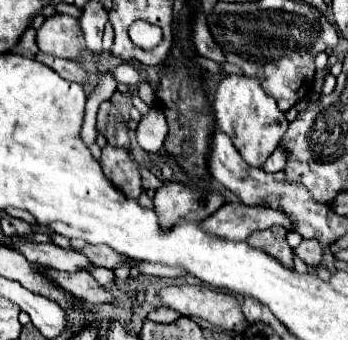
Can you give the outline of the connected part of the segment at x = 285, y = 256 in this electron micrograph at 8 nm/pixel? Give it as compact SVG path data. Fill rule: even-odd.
M281 226L275 228L267 228L267 230L259 230L253 232L247 242L259 250L265 250L267 254L275 256L279 262L283 262L285 266L293 266L293 250L289 248L287 240L285 240L287 230Z

